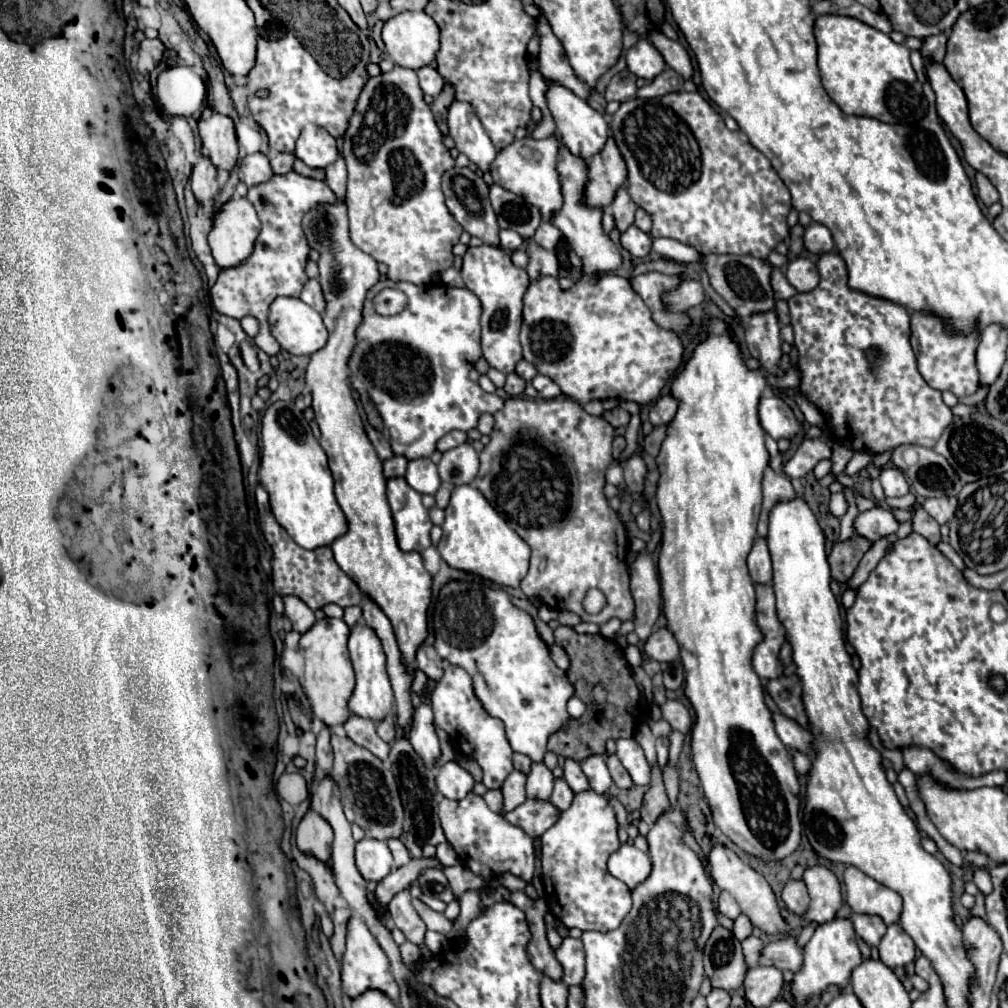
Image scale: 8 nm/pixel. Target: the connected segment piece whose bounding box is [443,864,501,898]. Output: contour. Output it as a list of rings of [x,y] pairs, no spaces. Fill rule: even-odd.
[[[457,864],[457,866],[451,866],[451,868],[443,868],[451,888],[453,888],[453,894],[459,898],[465,890],[483,890],[483,888],[491,887],[497,888],[501,886],[497,879],[486,881],[481,876],[475,876],[469,868],[465,868],[463,864]]]

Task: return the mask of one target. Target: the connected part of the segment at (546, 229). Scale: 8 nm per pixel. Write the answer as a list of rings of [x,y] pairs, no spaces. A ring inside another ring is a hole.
[[[543,220],[533,238],[535,238],[535,242],[537,242],[541,248],[545,248],[545,250],[555,250],[555,246],[557,246],[557,242],[559,242],[559,238],[561,238],[561,232],[559,232],[557,226],[553,226],[551,222],[545,222],[545,220]]]

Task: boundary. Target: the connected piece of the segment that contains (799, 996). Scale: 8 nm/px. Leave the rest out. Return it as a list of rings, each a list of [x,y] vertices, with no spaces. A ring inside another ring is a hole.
[[[835,918],[831,922],[819,924],[811,936],[811,940],[805,944],[805,962],[803,968],[795,974],[791,982],[791,992],[797,1000],[797,1004],[805,1002],[807,998],[815,994],[823,994],[829,984],[837,984],[841,988],[847,986],[851,980],[853,968],[861,964],[861,952],[857,946],[857,934],[853,928],[853,922],[849,918]]]

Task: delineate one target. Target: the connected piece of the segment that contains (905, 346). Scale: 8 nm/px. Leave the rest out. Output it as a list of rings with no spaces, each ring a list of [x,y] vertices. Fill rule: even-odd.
[[[835,252],[823,254],[817,262],[817,270],[821,276],[819,286],[789,300],[791,326],[795,330],[795,346],[799,352],[799,370],[803,374],[803,392],[807,392],[809,400],[819,404],[821,412],[827,416],[827,426],[833,430],[835,440],[851,450],[883,454],[899,444],[933,448],[947,424],[951,424],[953,412],[945,406],[941,392],[931,388],[917,370],[915,354],[909,344],[907,308],[885,298],[851,290],[847,286],[845,260]]]

